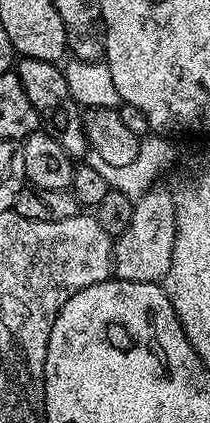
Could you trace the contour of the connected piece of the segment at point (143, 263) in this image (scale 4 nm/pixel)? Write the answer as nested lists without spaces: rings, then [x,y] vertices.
[[[151,189],[145,195],[134,199],[134,216],[124,229],[122,235],[117,236],[114,245],[114,266],[117,278],[133,283],[157,283],[165,280],[172,263],[172,249],[174,248],[174,234],[178,228],[176,214],[176,199],[166,191]]]

